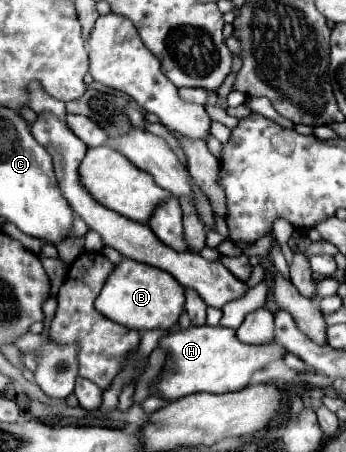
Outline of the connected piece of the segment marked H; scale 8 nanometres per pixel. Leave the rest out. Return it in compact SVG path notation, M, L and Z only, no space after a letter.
M189 326L187 330L177 330L165 338L161 338L159 342L161 348L169 350L169 374L157 384L157 394L167 398L167 400L177 400L183 398L187 394L197 394L197 392L235 392L245 388L251 382L251 376L259 370L263 370L269 362L273 360L281 360L287 350L279 344L279 342L269 342L263 346L247 346L243 342L237 340L235 330L231 328L223 328L223 326Z

